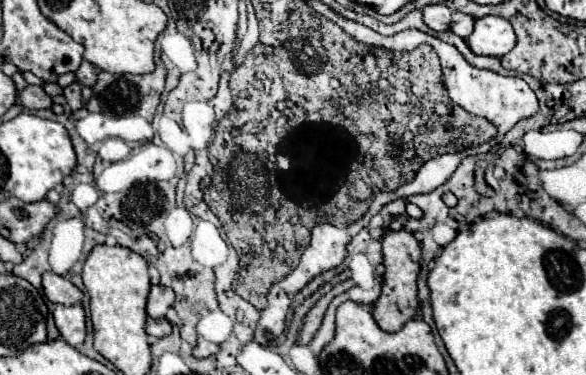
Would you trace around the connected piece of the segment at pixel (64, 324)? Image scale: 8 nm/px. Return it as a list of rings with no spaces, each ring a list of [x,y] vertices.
[[[57,304],[53,310],[53,320],[55,326],[61,334],[61,338],[71,344],[71,346],[79,346],[85,340],[85,312],[81,304],[73,304],[73,306],[61,306]]]

